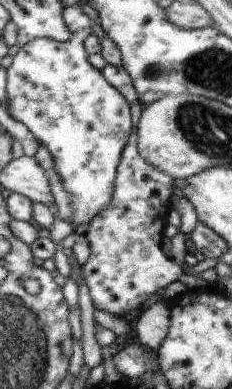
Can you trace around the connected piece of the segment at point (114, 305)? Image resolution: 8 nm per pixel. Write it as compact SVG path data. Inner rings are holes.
M105 65L100 71L105 80L125 97L133 126L116 170L112 200L105 212L88 222L85 237L91 248L91 257L81 267L94 308L121 317L141 308L149 296L177 281L183 271L163 251L174 178L149 164L138 151L137 129L144 106L129 73L122 66L113 65Z

